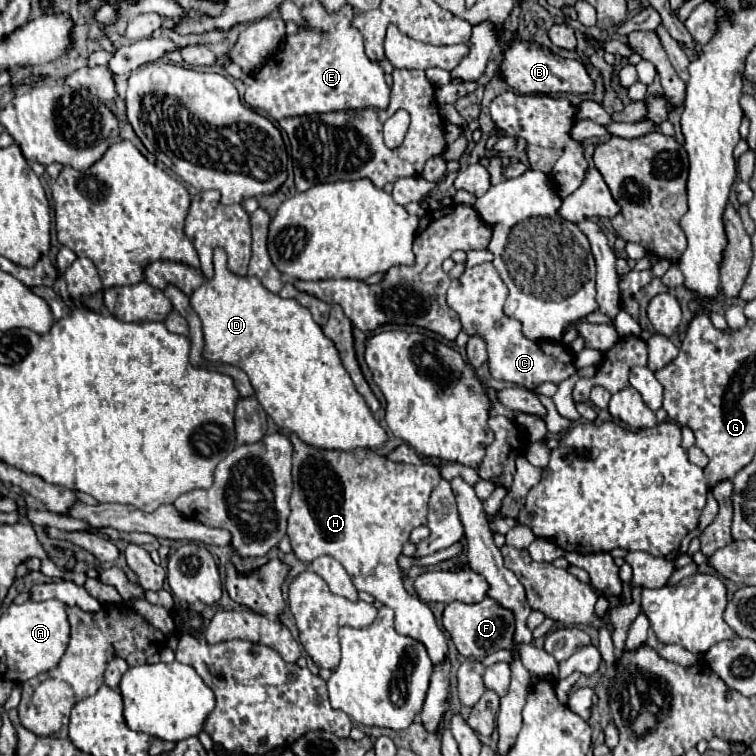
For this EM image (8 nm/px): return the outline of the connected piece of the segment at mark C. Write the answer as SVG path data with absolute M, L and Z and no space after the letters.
M491 262L467 268L461 278L453 280L447 290L449 306L459 314L463 330L471 334L479 334L483 342L487 342L489 354L489 372L493 378L523 386L527 390L535 390L543 382L561 384L563 380L571 378L577 368L573 364L575 356L563 342L547 342L547 340L529 340L521 332L521 322L507 318L503 314L503 304L507 298L507 286L499 278L497 270Z

